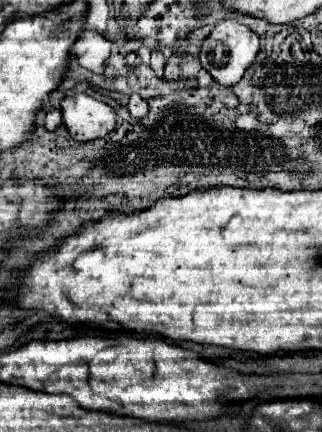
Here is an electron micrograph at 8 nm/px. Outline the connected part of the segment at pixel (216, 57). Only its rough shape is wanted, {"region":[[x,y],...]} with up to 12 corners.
{"region":[[222,20],[200,48],[202,68],[234,86],[254,62],[260,38]]}

